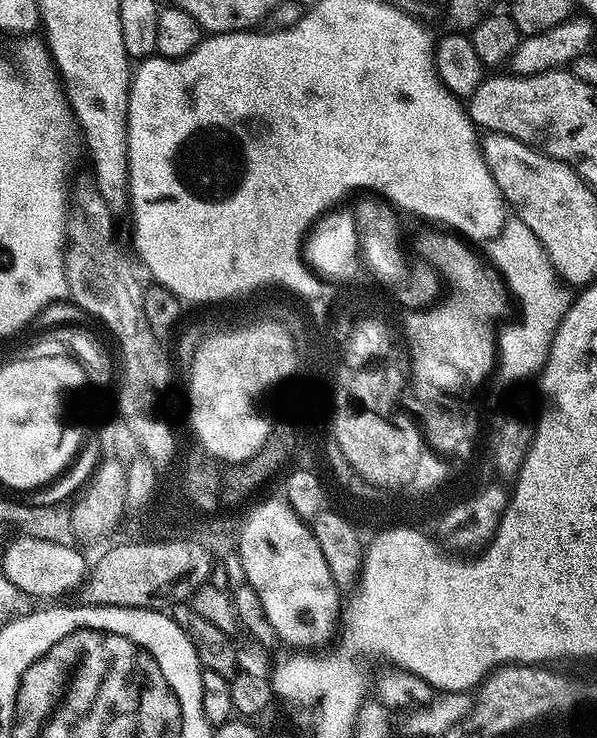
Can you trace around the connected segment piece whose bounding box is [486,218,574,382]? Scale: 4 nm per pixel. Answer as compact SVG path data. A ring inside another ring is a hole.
M515 218L505 219L500 233L487 241L486 248L491 267L504 281L515 303L516 300L520 303L520 321L500 332L498 352L504 355L502 376L519 376L522 382L528 382L532 375L533 379L543 372L558 326L572 305L574 292L554 270L542 242L534 238L534 230L530 230L526 222Z

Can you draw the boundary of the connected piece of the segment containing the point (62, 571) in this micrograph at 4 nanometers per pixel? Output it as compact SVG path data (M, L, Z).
M21 534L4 548L2 569L5 578L13 584L17 593L26 592L30 596L62 596L70 588L77 589L86 575L84 556L68 542L43 540L39 536Z

